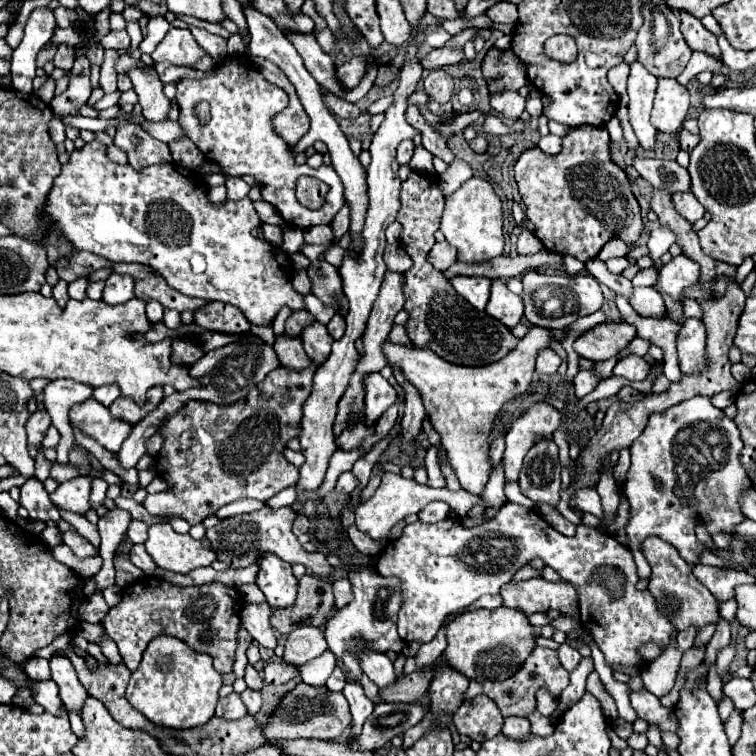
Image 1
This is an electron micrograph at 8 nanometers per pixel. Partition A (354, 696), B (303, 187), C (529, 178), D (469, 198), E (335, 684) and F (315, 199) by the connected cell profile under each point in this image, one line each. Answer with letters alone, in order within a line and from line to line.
A
B F
C
D
E

